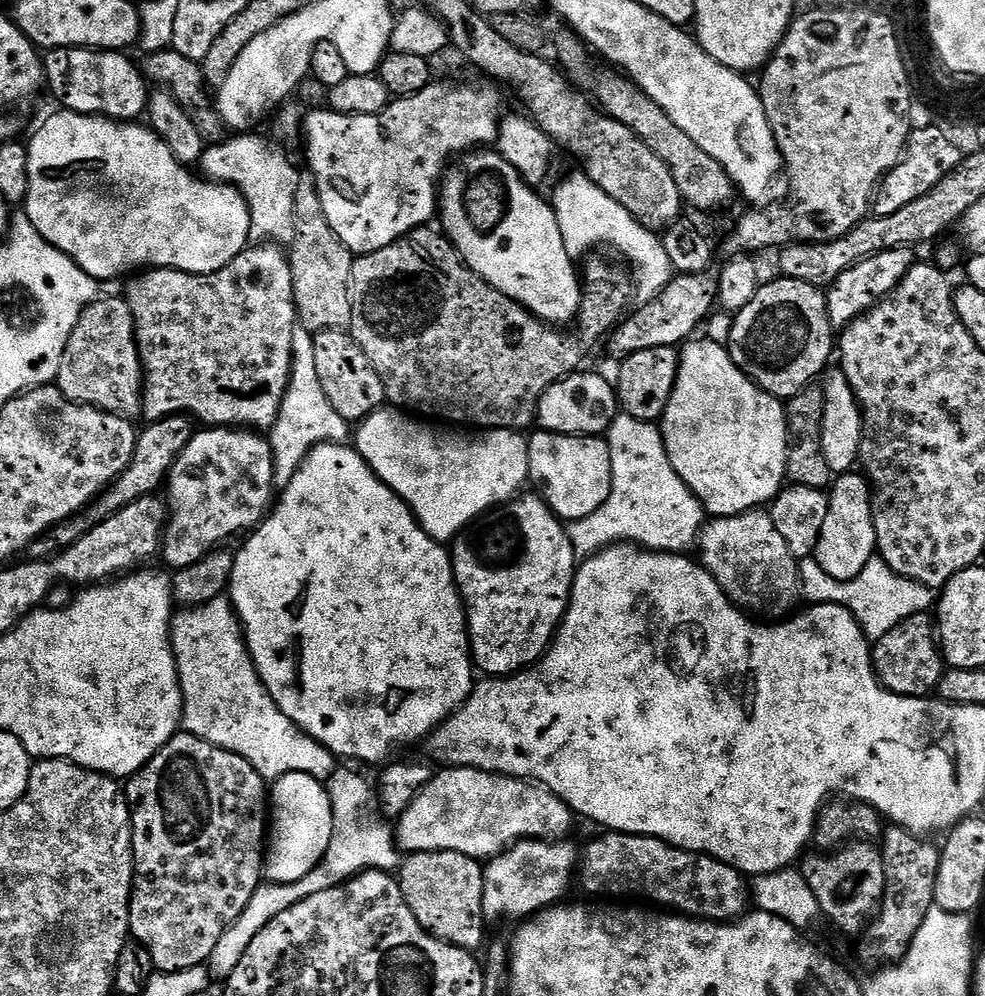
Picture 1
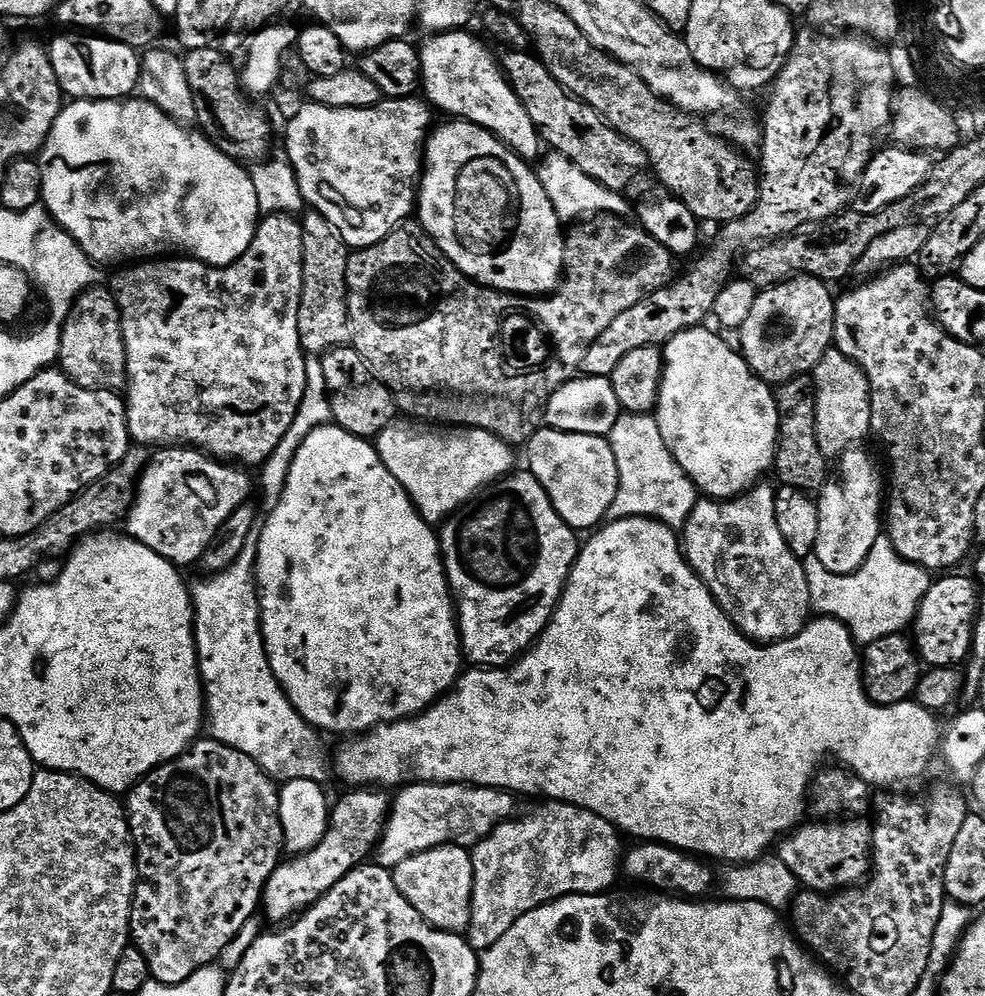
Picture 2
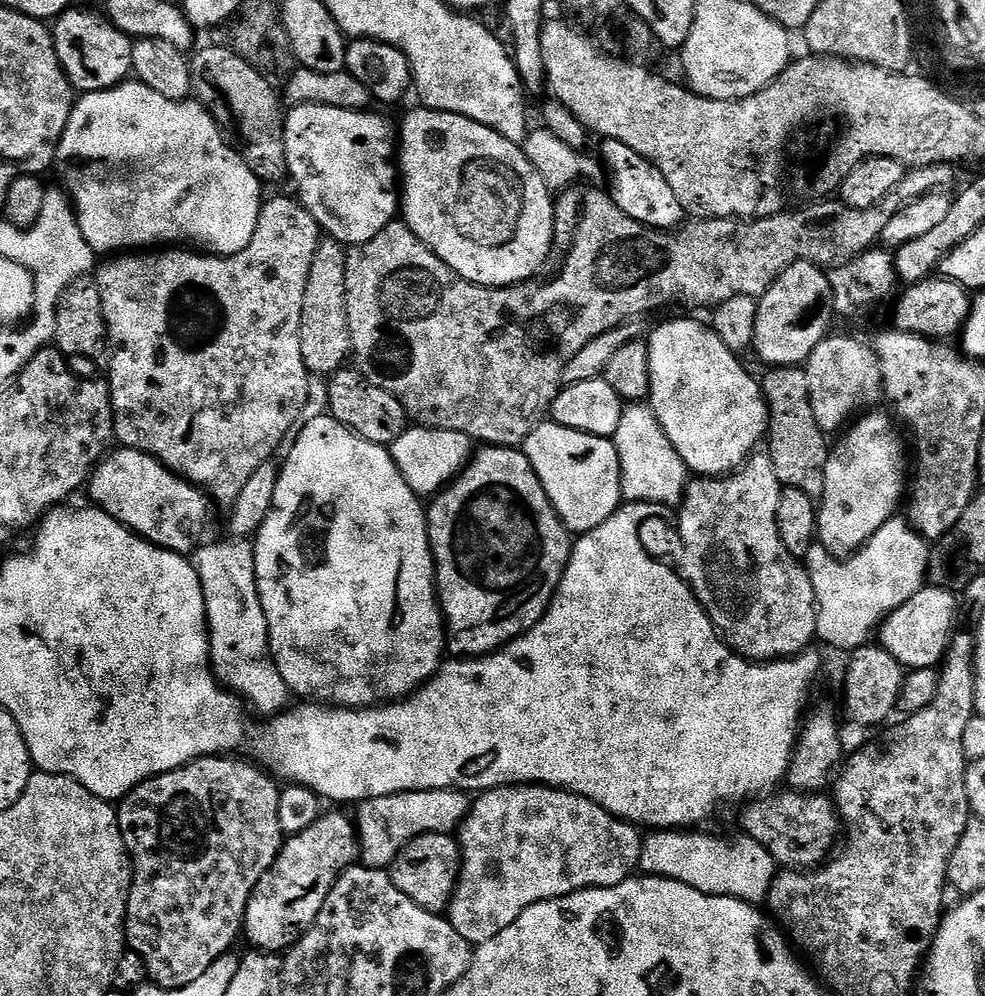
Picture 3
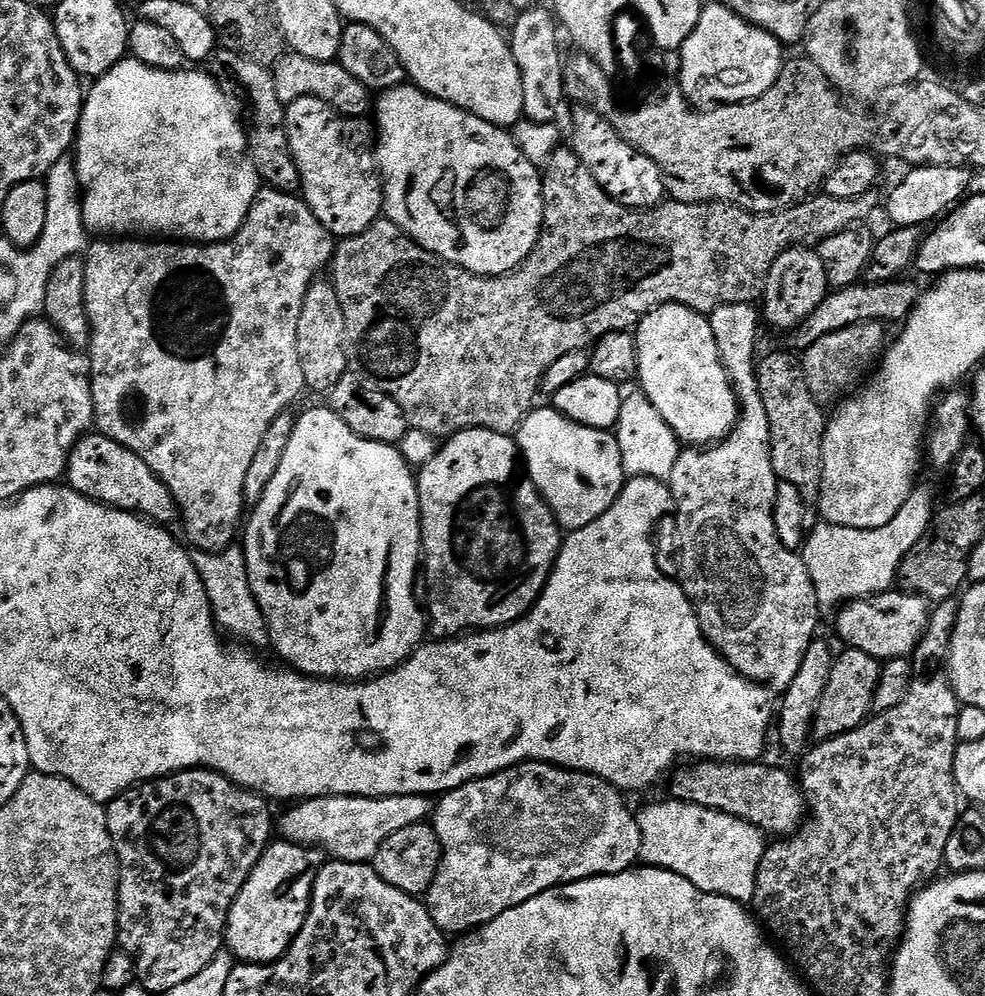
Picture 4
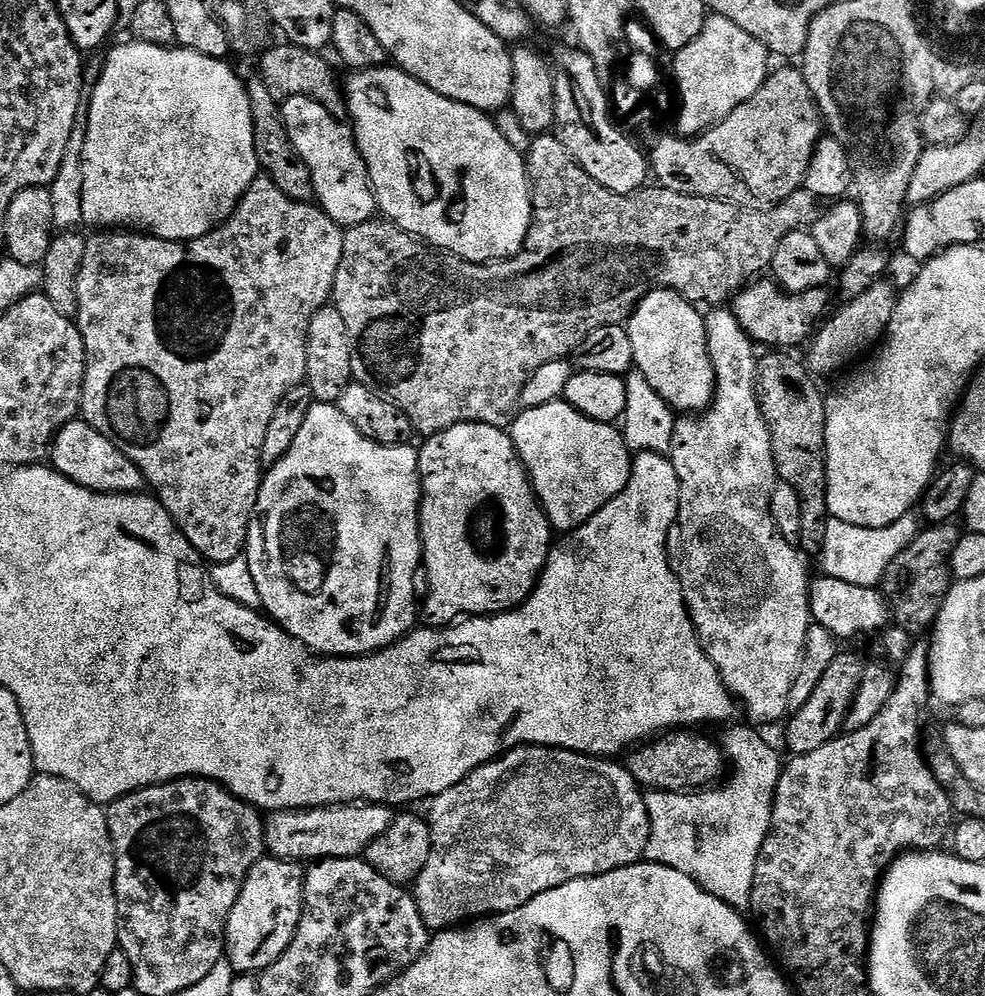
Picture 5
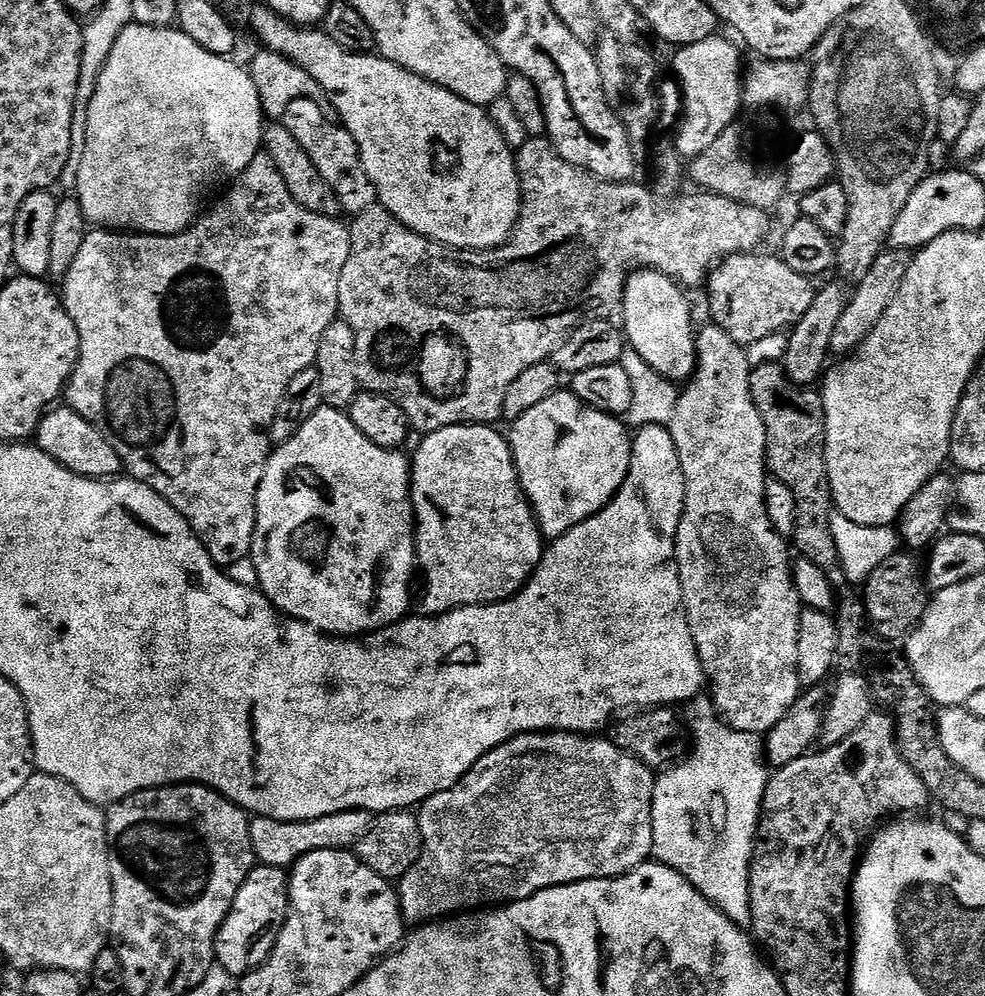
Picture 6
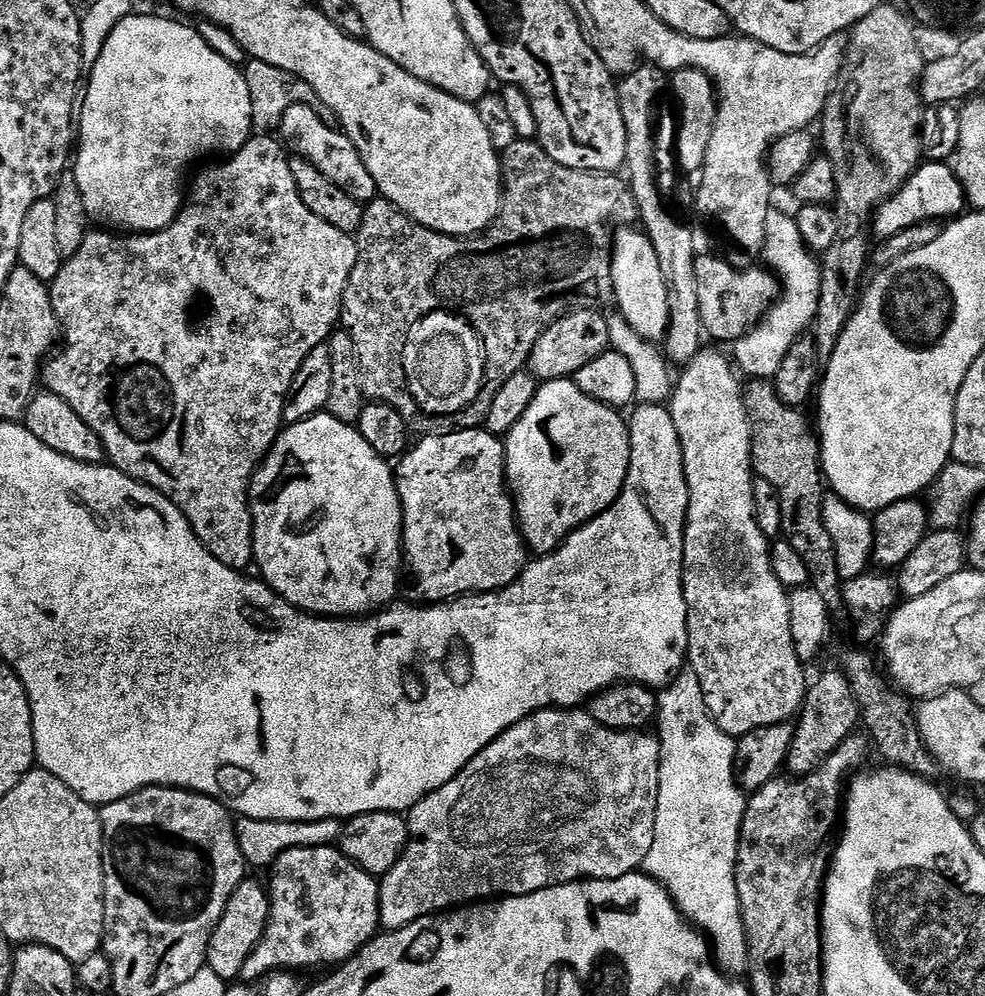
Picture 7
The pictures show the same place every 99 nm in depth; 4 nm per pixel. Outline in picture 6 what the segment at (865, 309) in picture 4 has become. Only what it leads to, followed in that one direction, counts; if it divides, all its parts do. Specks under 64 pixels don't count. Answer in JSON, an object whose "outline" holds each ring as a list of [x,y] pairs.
{"outline":[[[760,254],[725,256],[708,273],[706,281],[711,323],[730,334],[730,338],[742,346],[791,330],[802,314],[810,310],[810,302],[814,302],[818,291],[809,277],[790,270],[779,255],[756,255]]]}

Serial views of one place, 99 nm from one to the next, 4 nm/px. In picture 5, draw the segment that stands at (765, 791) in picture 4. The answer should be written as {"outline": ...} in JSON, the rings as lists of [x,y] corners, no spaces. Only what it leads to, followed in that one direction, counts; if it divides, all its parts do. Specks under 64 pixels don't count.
{"outline":[[[669,730],[639,746],[631,749],[627,753],[626,767],[628,773],[636,779],[641,789],[654,792],[691,792],[693,790],[703,790],[715,785],[720,775],[723,777],[726,772],[726,756],[721,747],[707,740],[704,736],[695,736],[692,730]]]}

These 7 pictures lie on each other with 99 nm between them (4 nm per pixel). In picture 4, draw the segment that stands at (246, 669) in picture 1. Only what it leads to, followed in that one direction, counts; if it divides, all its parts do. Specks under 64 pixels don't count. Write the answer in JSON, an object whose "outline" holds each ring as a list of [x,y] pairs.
{"outline":[[[243,547],[223,548],[220,552],[196,550],[191,553],[191,557],[208,595],[212,607],[212,619],[215,620],[217,629],[221,633],[229,632],[232,638],[240,642],[260,639],[263,641],[266,636],[264,615],[250,590]]]}

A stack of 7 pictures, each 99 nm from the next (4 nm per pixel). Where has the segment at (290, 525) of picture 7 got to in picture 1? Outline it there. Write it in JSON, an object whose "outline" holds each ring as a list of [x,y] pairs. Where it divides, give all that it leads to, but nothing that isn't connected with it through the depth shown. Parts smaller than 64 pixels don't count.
{"outline":[[[326,443],[311,449],[305,460],[301,462],[297,474],[295,474],[289,484],[279,493],[274,507],[269,511],[268,515],[265,516],[262,531],[264,531],[264,533],[262,533],[260,537],[256,537],[256,534],[249,535],[247,539],[245,539],[249,540],[235,553],[233,574],[230,583],[230,599],[236,610],[236,615],[240,618],[240,627],[243,628],[244,638],[248,642],[248,652],[252,656],[252,661],[258,670],[260,680],[266,686],[270,698],[274,698],[278,710],[282,710],[282,714],[286,714],[286,718],[290,718],[290,722],[294,722],[306,734],[310,734],[310,738],[314,738],[322,746],[326,746],[326,750],[330,750],[341,761],[356,762],[352,760],[361,760],[364,764],[381,763],[380,765],[383,765],[385,762],[391,761],[393,757],[395,757],[392,755],[394,755],[399,748],[404,748],[407,744],[416,744],[419,740],[420,743],[427,741],[428,737],[440,727],[442,721],[453,716],[454,713],[468,701],[474,687],[474,679],[472,680],[472,672],[474,673],[472,643],[468,640],[466,609],[460,595],[460,589],[456,587],[456,571],[452,568],[452,557],[449,549],[445,547],[441,541],[430,538],[430,534],[426,534],[426,530],[422,530],[422,526],[416,521],[416,515],[406,506],[406,502],[402,498],[398,498],[398,494],[394,494],[394,490],[390,490],[390,486],[386,486],[378,479],[374,474],[374,470],[370,470],[370,466],[363,460],[355,447],[349,446],[347,443]]]}

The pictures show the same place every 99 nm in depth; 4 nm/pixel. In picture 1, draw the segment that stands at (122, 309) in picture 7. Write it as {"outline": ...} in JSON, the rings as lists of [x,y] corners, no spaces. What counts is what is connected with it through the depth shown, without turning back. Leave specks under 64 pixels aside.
{"outline":[[[260,242],[249,246],[225,268],[205,276],[153,268],[128,282],[126,299],[134,314],[136,345],[144,367],[145,421],[187,414],[213,428],[270,430],[275,426],[290,382],[292,343],[298,330],[292,261],[281,245]]]}

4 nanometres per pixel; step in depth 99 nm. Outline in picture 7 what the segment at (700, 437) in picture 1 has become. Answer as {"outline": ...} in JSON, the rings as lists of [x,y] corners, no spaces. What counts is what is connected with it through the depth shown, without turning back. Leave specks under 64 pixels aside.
{"outline":[[[620,226],[615,229],[614,239],[612,241],[612,295],[614,297],[614,304],[619,315],[626,318],[626,322],[630,322],[630,326],[634,326],[634,330],[638,330],[638,334],[642,334],[646,339],[653,342],[660,342],[665,339],[668,330],[668,319],[670,318],[669,307],[667,306],[667,294],[665,280],[662,279],[661,267],[658,264],[658,254],[655,253],[654,246],[651,244],[651,239],[647,233],[636,226]]]}

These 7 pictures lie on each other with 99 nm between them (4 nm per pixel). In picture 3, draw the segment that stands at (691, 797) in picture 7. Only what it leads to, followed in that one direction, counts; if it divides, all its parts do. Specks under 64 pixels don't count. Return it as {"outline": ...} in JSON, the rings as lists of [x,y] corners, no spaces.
{"outline":[[[656,830],[645,835],[639,867],[653,876],[681,880],[711,896],[732,896],[759,905],[767,897],[768,885],[778,871],[772,855],[750,835],[739,834],[733,840],[723,840],[700,831],[704,830]]]}

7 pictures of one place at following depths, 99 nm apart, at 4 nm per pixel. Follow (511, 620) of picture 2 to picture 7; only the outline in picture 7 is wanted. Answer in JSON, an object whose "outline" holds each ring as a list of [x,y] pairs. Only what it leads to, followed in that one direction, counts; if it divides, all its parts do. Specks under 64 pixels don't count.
{"outline":[[[483,427],[461,428],[451,432],[428,434],[423,437],[420,445],[409,447],[403,456],[399,457],[394,468],[396,489],[400,495],[400,508],[404,512],[404,542],[402,545],[402,564],[406,569],[409,601],[421,606],[442,604],[457,599],[465,594],[496,592],[499,588],[510,586],[519,580],[530,560],[530,552],[520,534],[520,526],[516,519],[516,505],[506,479],[506,444],[501,437],[490,434]]]}

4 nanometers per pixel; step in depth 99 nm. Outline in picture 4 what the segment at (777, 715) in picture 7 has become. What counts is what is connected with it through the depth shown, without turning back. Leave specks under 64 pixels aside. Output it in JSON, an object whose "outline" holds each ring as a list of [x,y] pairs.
{"outline":[[[751,303],[723,304],[710,314],[718,354],[736,389],[736,424],[723,440],[711,446],[685,447],[678,462],[674,462],[670,487],[676,516],[676,544],[680,547],[678,583],[694,606],[704,637],[739,676],[780,694],[794,682],[794,674],[798,674],[806,650],[817,639],[816,623],[820,620],[822,605],[816,597],[803,555],[782,546],[778,530],[774,530],[772,507],[778,481],[772,465],[766,406],[756,377],[756,331],[762,328],[762,320],[757,309],[755,312],[752,307]]]}

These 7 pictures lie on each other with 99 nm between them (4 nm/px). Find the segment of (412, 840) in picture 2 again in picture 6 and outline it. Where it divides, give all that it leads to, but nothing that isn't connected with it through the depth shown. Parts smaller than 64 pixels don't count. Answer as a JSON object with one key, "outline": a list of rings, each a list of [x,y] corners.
{"outline":[[[339,812],[313,820],[275,820],[257,816],[248,821],[250,846],[260,864],[288,870],[298,858],[314,850],[351,849],[362,838],[362,834],[366,834],[369,823],[370,816],[366,812]]]}

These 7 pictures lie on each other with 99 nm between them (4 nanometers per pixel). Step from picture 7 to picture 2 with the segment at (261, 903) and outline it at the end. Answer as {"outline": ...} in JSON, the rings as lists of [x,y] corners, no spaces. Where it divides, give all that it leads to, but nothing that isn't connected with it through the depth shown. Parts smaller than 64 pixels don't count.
{"outline":[[[356,786],[348,790],[348,793],[337,804],[335,801],[331,805],[328,813],[328,828],[325,830],[324,836],[317,842],[317,845],[308,852],[293,855],[276,865],[276,869],[270,874],[270,878],[264,887],[262,912],[265,912],[272,920],[288,922],[299,916],[301,912],[311,908],[313,904],[318,903],[334,885],[342,882],[342,878],[346,878],[346,874],[350,874],[360,867],[375,853],[376,845],[380,843],[380,835],[384,833],[384,823],[388,820],[389,807],[389,793],[379,787]]]}

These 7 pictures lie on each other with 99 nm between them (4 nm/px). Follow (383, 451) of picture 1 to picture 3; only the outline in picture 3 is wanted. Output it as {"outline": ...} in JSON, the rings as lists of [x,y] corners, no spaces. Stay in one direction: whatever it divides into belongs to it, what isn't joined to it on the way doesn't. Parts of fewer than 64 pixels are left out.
{"outline":[[[409,426],[390,446],[390,451],[402,478],[421,498],[431,498],[451,480],[455,480],[461,469],[472,458],[474,441],[472,437],[441,428]]]}

